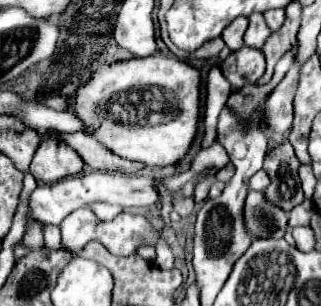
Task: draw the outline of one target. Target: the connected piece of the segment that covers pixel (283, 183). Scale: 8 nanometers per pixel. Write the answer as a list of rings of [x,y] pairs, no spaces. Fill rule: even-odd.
[[[288,140],[266,154],[266,172],[272,180],[266,188],[266,198],[284,212],[290,212],[304,200],[298,180],[298,166],[300,162]]]

